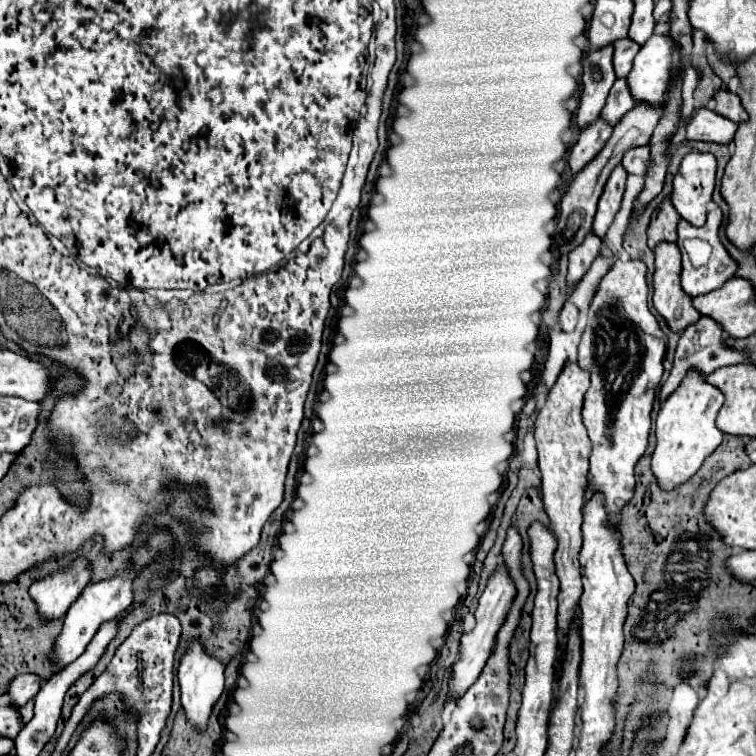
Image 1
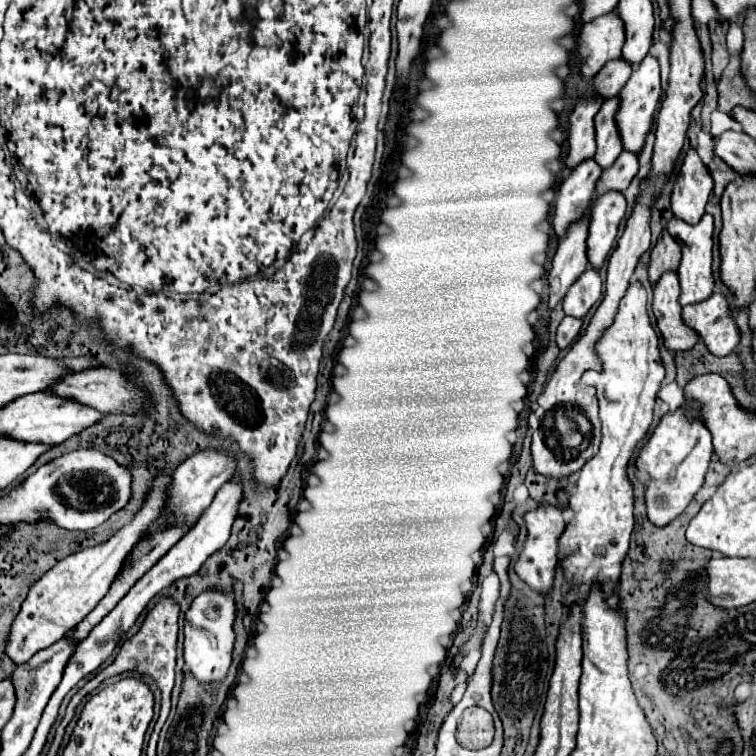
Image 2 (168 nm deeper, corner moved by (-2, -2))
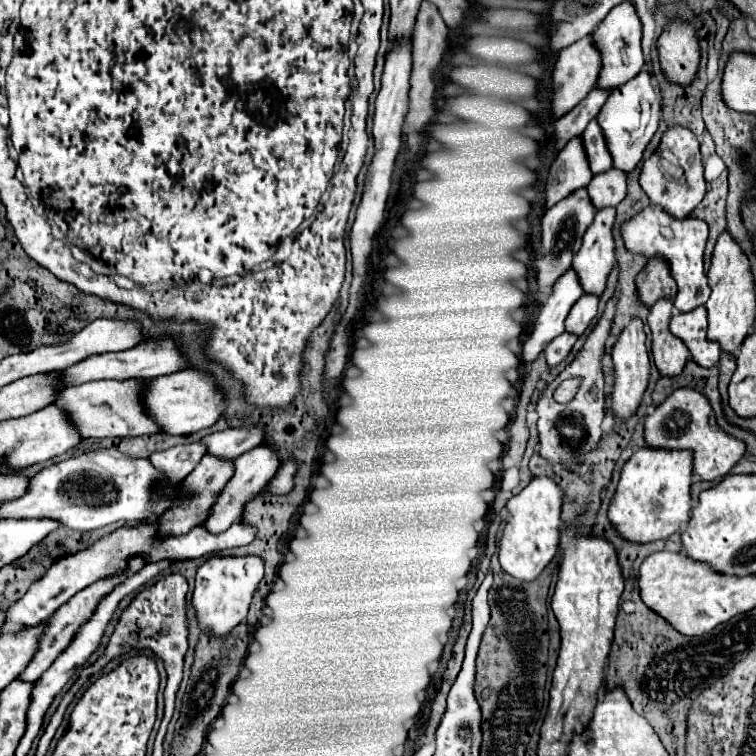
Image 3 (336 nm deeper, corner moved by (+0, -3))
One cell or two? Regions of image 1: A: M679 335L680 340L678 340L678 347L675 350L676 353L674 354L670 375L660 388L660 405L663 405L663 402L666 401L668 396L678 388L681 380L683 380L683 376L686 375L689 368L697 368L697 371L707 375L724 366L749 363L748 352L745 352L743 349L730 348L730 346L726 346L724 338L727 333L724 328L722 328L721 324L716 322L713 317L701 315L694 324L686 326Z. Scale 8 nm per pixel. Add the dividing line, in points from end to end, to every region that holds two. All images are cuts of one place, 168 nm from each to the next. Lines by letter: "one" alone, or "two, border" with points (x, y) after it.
A: one

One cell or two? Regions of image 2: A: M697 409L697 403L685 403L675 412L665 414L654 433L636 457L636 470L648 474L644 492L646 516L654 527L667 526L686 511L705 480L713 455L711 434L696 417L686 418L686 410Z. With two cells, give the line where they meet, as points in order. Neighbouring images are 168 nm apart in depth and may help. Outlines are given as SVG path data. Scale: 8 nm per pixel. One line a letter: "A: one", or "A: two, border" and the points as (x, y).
A: one

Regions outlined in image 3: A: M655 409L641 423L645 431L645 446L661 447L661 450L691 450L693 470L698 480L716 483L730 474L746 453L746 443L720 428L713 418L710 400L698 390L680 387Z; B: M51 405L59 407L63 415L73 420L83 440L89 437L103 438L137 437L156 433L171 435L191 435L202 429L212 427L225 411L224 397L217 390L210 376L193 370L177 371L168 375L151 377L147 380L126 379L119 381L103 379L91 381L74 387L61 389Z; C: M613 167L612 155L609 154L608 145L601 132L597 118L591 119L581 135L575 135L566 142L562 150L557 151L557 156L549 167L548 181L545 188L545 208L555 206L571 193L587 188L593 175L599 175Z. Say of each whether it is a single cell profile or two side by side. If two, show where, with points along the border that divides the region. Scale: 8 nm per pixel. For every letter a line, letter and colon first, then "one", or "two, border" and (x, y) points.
A: one
B: two, border (141, 380), (137, 384), (138, 400), (143, 412), (161, 431)
C: two, border (581, 135), (580, 139), (587, 157), (588, 168), (593, 174)

